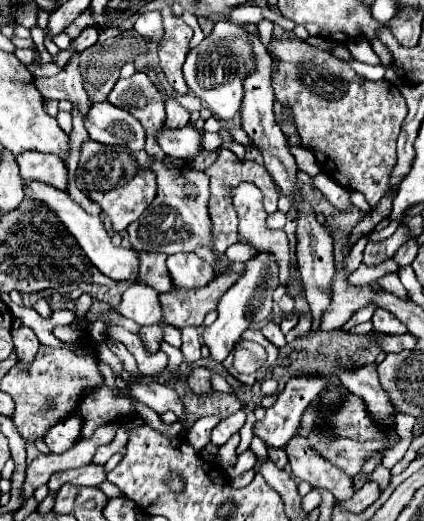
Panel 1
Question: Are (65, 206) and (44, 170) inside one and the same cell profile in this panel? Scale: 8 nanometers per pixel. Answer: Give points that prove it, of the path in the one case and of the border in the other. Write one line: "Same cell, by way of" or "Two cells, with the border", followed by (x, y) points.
Two cells, with the border (25, 181), (42, 181), (43, 183), (56, 187), (57, 189), (61, 189), (61, 191), (67, 192)

